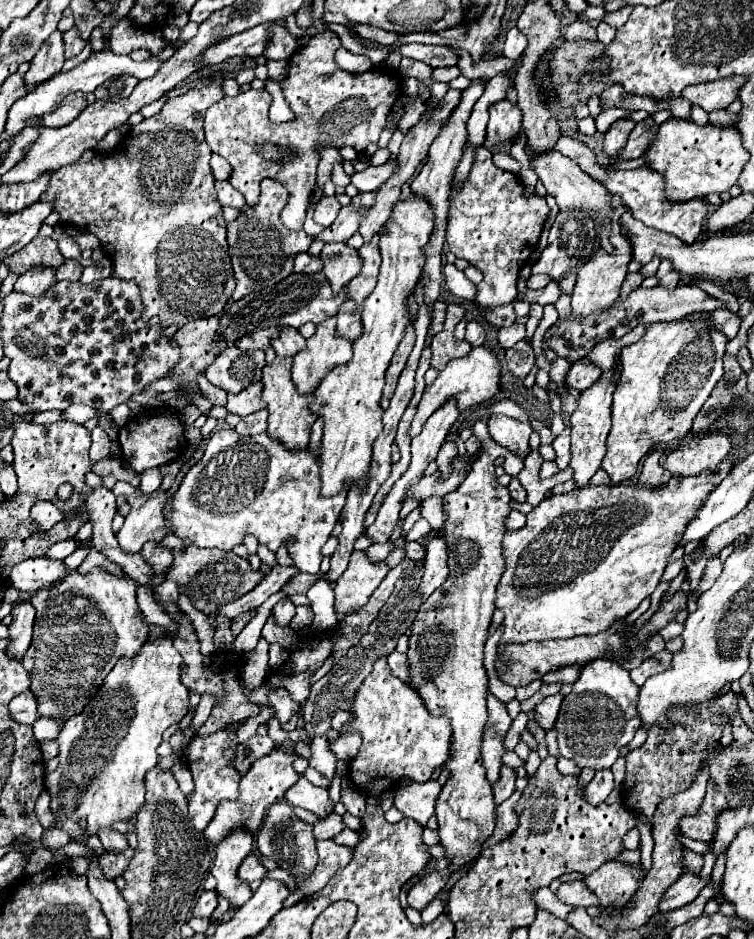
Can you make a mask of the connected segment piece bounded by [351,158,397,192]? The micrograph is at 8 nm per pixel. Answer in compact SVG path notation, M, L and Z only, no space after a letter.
M391 158L381 166L367 166L363 172L355 172L351 176L351 182L361 192L375 192L395 170L397 170L397 164L395 164L395 158Z

